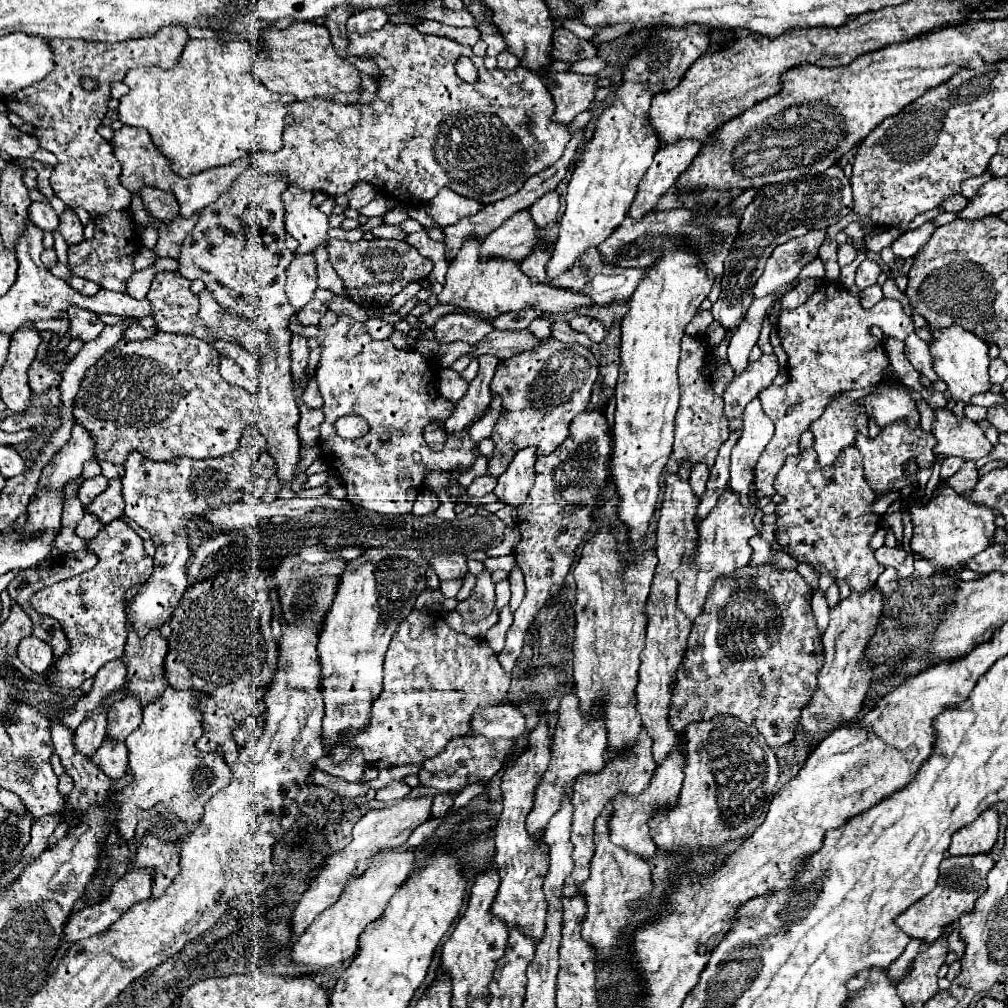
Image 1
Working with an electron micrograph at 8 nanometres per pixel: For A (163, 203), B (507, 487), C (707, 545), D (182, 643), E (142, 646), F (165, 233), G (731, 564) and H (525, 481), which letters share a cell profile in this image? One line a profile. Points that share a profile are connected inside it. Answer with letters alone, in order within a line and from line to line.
A
B H
C G
D
E
F

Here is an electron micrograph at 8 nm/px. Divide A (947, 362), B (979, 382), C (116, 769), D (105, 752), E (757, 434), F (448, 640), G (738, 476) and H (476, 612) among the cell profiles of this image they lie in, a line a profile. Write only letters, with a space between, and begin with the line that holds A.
A B
C D
E G
F
H

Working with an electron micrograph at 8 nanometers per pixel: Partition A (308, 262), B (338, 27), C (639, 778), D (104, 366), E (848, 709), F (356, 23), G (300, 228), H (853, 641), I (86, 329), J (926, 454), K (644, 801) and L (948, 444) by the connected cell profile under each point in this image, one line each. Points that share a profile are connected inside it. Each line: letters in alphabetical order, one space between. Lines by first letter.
A
B
C
D
E H
F
G
I
J
K
L

